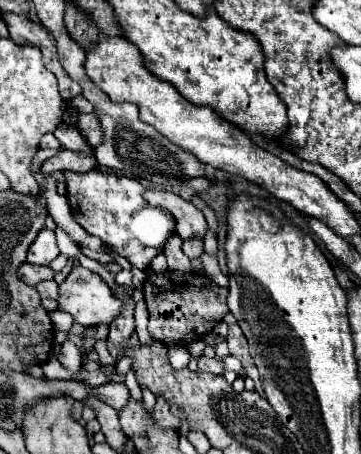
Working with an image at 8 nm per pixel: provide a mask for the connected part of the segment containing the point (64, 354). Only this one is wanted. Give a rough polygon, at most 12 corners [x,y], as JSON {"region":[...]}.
{"region":[[65,341],[59,363],[71,373],[81,369],[79,347],[71,341]]}

